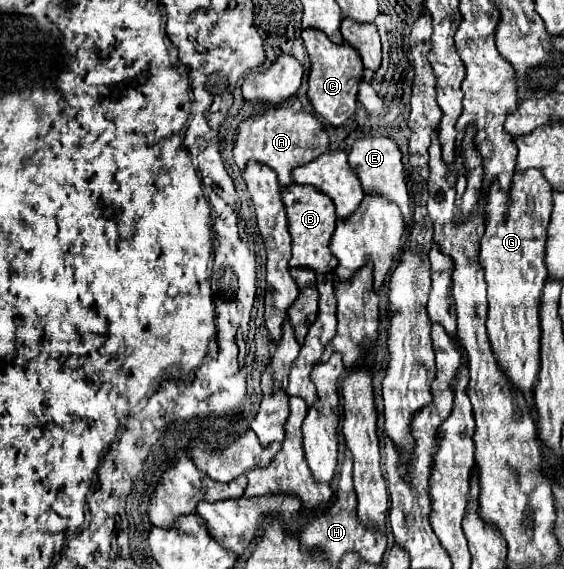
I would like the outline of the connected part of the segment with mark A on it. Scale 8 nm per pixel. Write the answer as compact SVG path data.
M288 106L268 108L262 116L246 120L238 126L238 138L234 144L234 160L240 170L246 168L248 160L254 158L260 164L270 166L278 174L280 186L294 184L292 170L316 160L320 154L328 152L328 134L314 114L298 112L294 114Z

